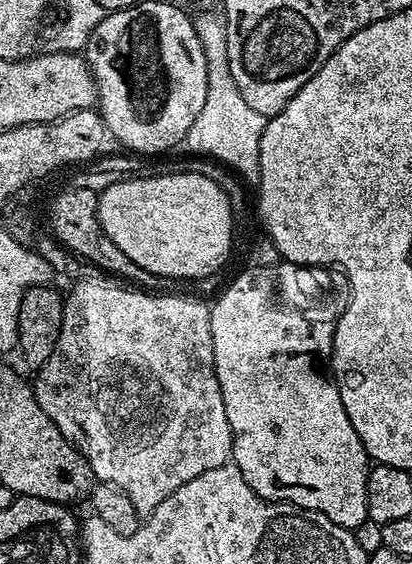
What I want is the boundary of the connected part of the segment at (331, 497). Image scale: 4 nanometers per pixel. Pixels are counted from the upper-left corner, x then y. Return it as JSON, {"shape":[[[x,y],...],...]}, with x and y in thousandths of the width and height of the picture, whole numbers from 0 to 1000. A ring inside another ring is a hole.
{"shape":[[[687,466],[675,472],[672,482],[677,486],[667,491],[667,505],[677,511],[677,520],[687,527],[697,527],[697,534],[706,541],[665,541],[658,532],[667,527],[667,505],[648,493],[648,488],[629,488],[629,493],[617,498],[609,491],[580,491],[532,528],[524,530],[522,541],[510,543],[512,550],[512,585],[517,587],[517,644],[522,645],[522,663],[527,665],[527,679],[536,686],[536,700],[546,707],[546,736],[556,736],[556,757],[561,759],[561,817],[585,835],[585,842],[595,842],[595,856],[604,856],[604,863],[614,863],[614,871],[629,881],[636,881],[641,888],[682,888],[699,895],[723,895],[728,902],[765,902],[779,913],[789,913],[808,927],[818,927],[828,934],[837,934],[847,940],[859,940],[867,934],[876,934],[876,927],[886,927],[896,918],[891,913],[891,840],[896,837],[896,812],[886,793],[876,785],[876,778],[867,771],[867,764],[857,764],[857,750],[847,750],[847,736],[837,729],[837,715],[828,715],[828,700],[823,699],[823,688],[813,683],[813,670],[799,652],[803,644],[803,603],[813,599],[813,571],[818,567],[818,548],[811,548],[794,532],[803,527],[803,491],[791,475],[784,473],[735,473],[716,475],[704,468]]]}

